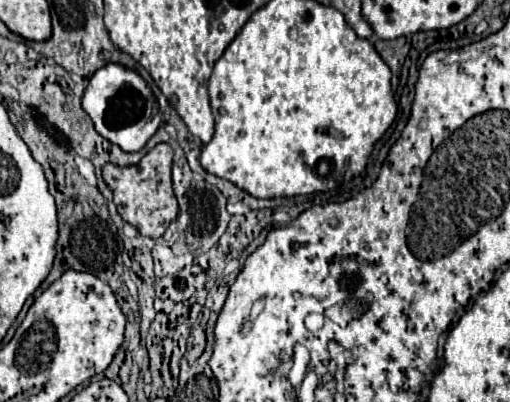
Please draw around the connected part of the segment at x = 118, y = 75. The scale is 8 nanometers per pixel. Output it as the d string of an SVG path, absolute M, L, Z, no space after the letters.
M105 64L91 78L83 94L83 110L91 116L95 130L125 152L139 152L161 126L159 104L147 82L131 68Z

